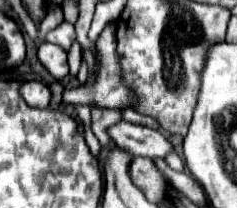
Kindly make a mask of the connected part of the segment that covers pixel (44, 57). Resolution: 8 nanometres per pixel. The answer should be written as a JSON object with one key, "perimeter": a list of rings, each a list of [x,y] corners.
{"perimeter":[[[43,43],[39,47],[39,61],[49,69],[49,73],[55,79],[63,79],[69,75],[67,69],[67,51],[59,45],[51,45],[51,43]]]}

